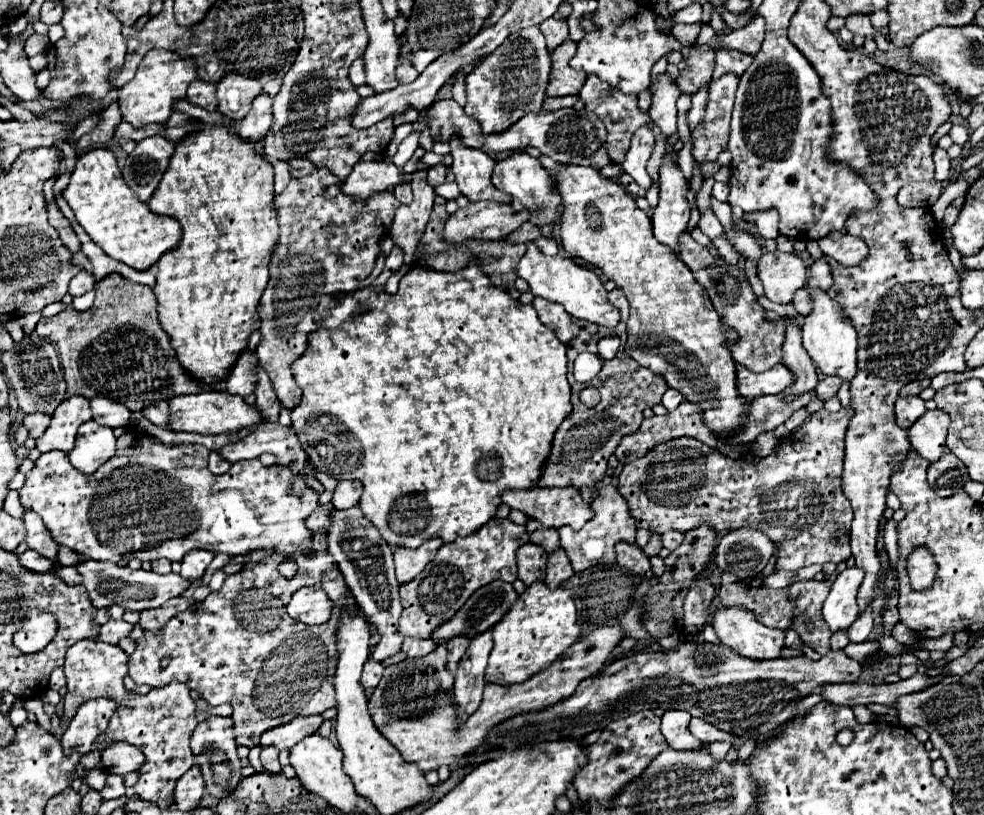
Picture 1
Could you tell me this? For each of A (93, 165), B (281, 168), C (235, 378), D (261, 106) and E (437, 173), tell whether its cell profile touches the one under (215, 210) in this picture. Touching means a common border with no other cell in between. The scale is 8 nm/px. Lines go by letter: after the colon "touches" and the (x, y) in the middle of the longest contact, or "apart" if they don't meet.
A: touches (171, 217)
B: touches (273, 178)
C: touches (234, 363)
D: touches (247, 139)
E: apart

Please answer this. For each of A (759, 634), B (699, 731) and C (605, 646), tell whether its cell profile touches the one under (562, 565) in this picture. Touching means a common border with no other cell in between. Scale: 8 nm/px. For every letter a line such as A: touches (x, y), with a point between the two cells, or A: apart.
A: apart
B: apart
C: apart

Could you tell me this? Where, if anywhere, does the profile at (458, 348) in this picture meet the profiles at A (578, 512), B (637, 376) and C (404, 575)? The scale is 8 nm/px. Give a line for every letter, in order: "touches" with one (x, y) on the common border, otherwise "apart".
A: touches (514, 489)
B: touches (555, 432)
C: touches (436, 536)

